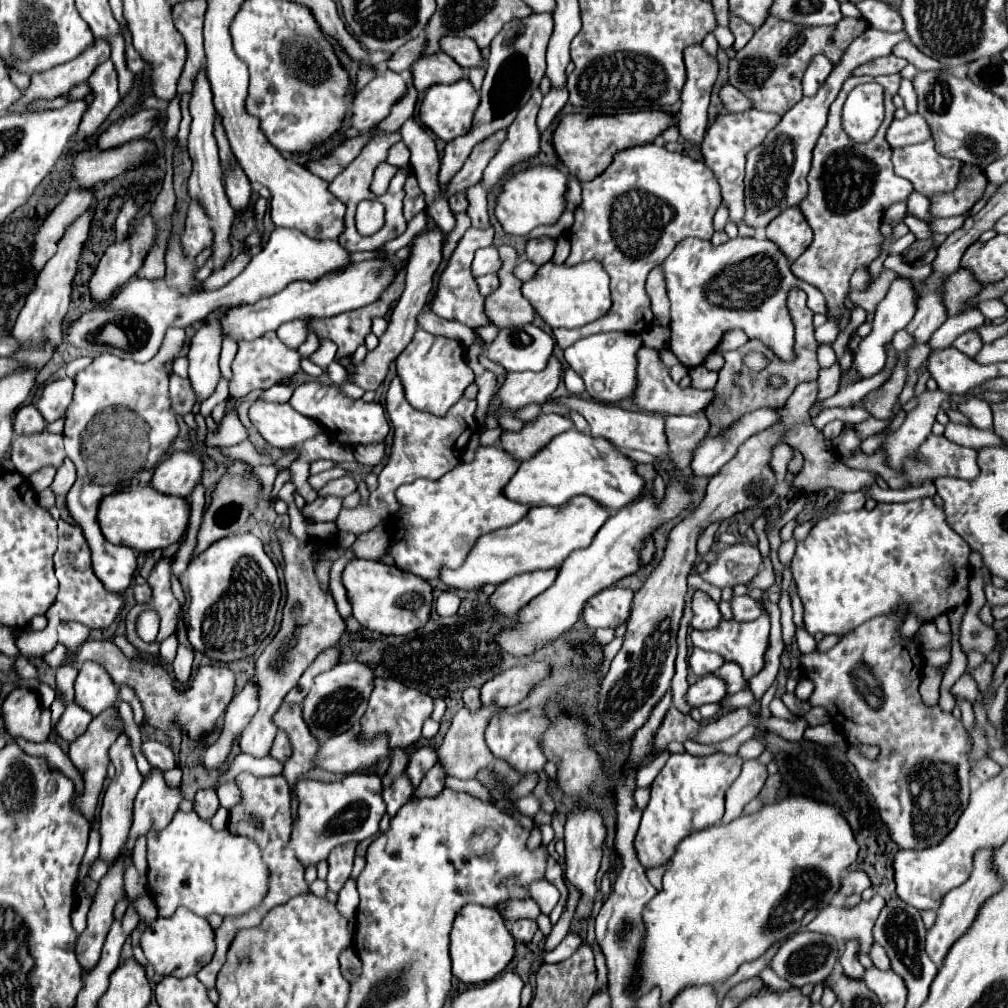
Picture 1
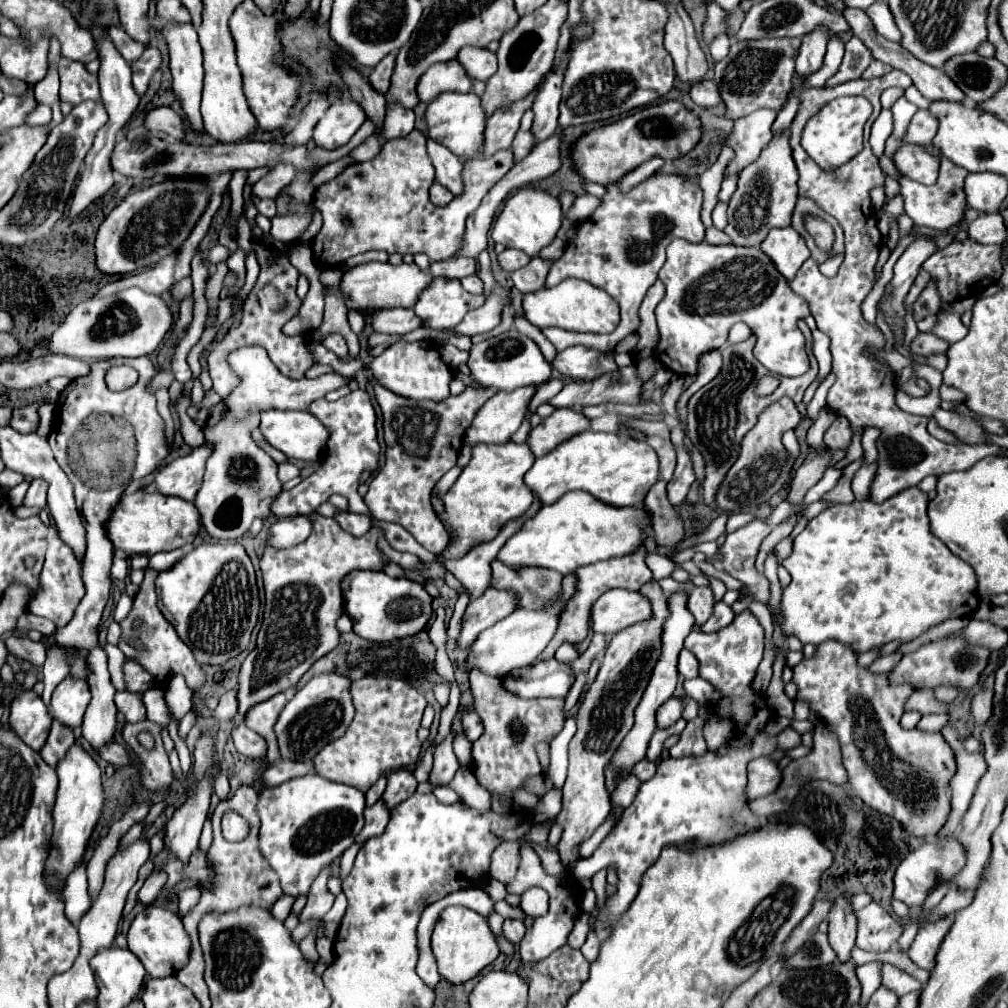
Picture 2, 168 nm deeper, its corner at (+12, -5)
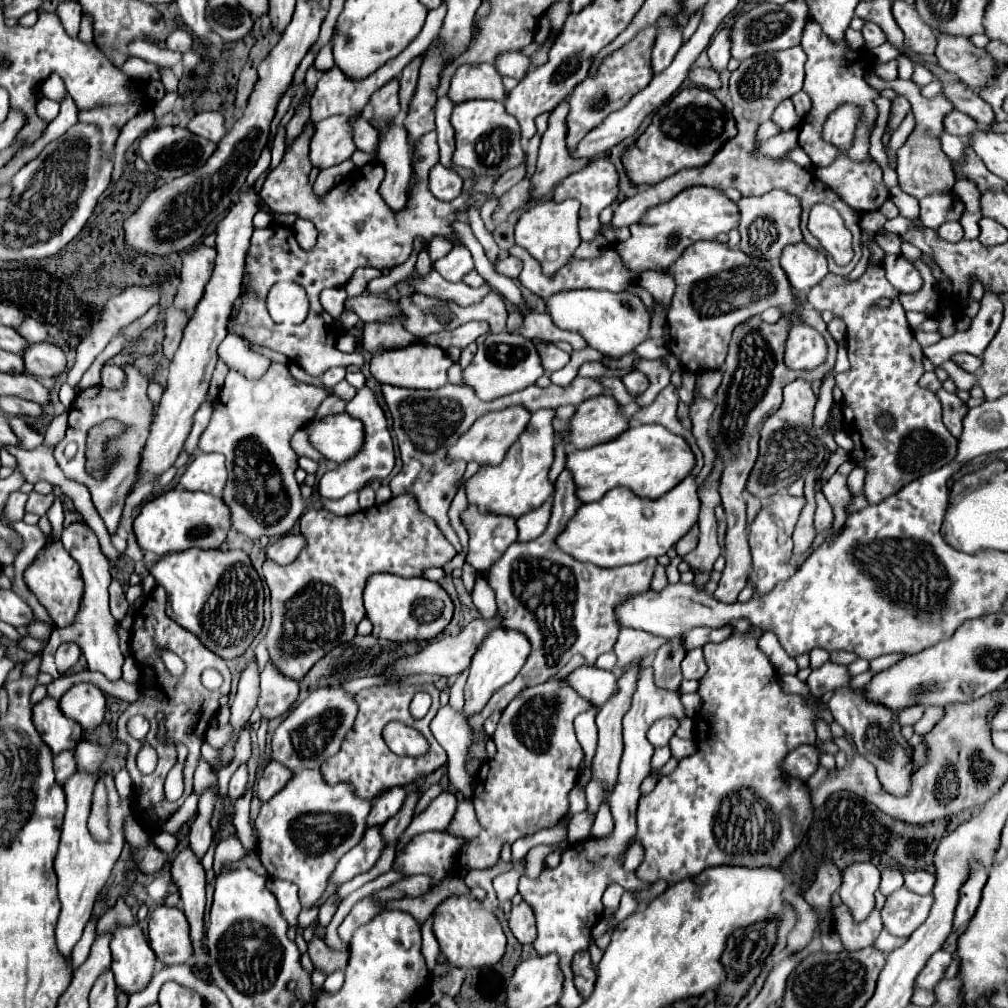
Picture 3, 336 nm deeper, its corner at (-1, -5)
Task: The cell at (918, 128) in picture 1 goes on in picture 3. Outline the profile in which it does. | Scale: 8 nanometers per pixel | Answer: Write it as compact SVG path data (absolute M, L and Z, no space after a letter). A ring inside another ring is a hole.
M954 109L954 113L946 115L946 121L944 121L944 133L958 135L958 137L966 137L976 127L978 127L978 123L972 121L972 117L968 117L966 113L960 113L956 109Z

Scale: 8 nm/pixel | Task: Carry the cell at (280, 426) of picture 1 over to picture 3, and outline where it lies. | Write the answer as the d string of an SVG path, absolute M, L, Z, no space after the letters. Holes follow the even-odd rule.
M348 413L326 415L322 419L314 419L310 425L304 425L310 445L320 451L320 455L328 461L342 463L350 459L364 441L362 423Z

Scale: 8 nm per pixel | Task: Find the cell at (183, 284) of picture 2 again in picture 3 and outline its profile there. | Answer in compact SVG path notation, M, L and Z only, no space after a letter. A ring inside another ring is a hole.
M170 305L166 309L166 339L164 339L164 355L168 359L172 359L172 355L176 353L180 341L182 341L182 331L188 323L188 313L184 313L184 309L178 309L174 305Z

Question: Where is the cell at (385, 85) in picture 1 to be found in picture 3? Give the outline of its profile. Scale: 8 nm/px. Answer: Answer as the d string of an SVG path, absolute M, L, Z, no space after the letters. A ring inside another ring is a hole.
M338 115L316 123L316 133L310 141L312 165L326 169L350 159L350 155L356 151L352 141L356 117L358 115Z

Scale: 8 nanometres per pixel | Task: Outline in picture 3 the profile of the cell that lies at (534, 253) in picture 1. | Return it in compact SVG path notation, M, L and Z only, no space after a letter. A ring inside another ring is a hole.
M510 255L510 257L506 257L506 259L502 259L502 261L498 263L496 271L502 273L502 275L506 275L506 277L516 279L516 277L520 275L520 271L522 271L522 261L518 261L518 257L512 257L512 255Z

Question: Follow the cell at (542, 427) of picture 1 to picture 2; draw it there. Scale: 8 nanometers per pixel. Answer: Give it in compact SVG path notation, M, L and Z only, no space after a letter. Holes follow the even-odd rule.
M555 409L539 427L529 433L529 447L535 457L543 457L553 451L563 441L571 439L577 433L583 433L589 427L589 419L581 411L573 409Z

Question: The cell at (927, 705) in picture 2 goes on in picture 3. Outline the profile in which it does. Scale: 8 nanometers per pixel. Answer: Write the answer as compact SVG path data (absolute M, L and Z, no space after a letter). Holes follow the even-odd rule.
M912 705L912 707L906 707L898 713L898 721L900 721L900 725L914 725L922 719L922 715L924 715L924 707Z

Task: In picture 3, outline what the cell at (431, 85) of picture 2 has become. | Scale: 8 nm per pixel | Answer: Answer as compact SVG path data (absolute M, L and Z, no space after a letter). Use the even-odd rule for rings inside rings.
M490 63L482 65L462 65L456 69L450 81L450 101L462 103L468 99L504 99L502 77Z

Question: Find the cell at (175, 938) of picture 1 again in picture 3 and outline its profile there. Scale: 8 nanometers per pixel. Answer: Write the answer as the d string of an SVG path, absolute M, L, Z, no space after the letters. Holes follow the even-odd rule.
M160 905L148 921L148 941L158 961L166 967L190 963L194 947L190 941L190 925L186 915L176 907Z

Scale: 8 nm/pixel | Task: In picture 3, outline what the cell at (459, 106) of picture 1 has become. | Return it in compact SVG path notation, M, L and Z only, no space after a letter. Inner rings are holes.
M472 99L458 103L452 111L452 127L456 131L454 163L474 171L476 175L500 175L524 161L518 121L506 113L500 101Z

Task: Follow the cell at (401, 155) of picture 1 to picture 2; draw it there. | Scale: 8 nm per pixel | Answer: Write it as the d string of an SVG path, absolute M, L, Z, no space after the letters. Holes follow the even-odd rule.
M371 135L371 137L367 137L361 145L357 145L357 147L349 153L349 157L353 157L357 163L361 163L361 161L373 159L379 151L381 151L381 143L379 143L379 139L377 139L375 135Z

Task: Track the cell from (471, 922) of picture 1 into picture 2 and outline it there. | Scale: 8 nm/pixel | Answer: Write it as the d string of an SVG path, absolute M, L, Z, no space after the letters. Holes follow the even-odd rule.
M447 907L439 915L431 935L431 949L437 957L439 975L453 985L473 979L483 967L493 963L499 955L499 947L495 935L489 929L487 919L467 907Z

